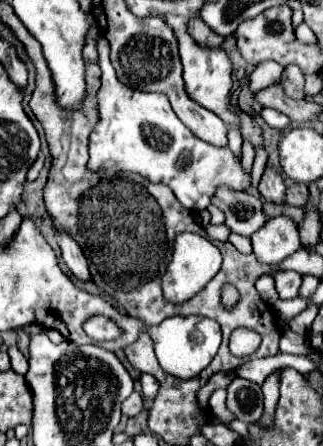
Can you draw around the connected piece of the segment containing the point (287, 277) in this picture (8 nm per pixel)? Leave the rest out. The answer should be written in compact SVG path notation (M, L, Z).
M286 270L286 272L276 272L272 276L276 280L276 290L278 290L282 300L290 300L290 298L298 296L298 290L302 284L302 274Z

